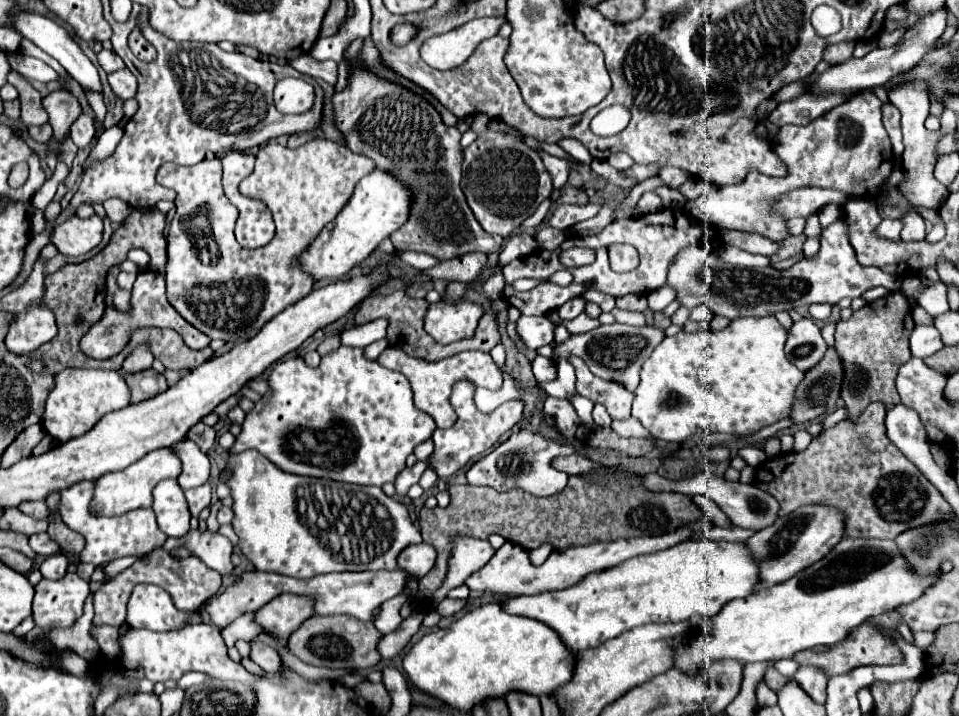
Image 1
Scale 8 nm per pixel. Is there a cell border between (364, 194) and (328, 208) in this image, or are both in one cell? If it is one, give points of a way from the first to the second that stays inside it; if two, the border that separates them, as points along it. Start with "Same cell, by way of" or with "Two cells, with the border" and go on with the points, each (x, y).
Two cells, with the border (318, 234), (327, 223), (330, 223), (341, 212), (341, 209), (351, 198), (355, 185), (363, 177), (370, 175), (370, 172), (376, 169)

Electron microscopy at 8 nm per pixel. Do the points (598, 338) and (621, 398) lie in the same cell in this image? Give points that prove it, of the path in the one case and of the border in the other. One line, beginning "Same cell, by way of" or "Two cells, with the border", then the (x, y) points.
Two cells, with the border (576, 356), (583, 359), (588, 370), (593, 375), (610, 382), (620, 383), (627, 391), (634, 392)

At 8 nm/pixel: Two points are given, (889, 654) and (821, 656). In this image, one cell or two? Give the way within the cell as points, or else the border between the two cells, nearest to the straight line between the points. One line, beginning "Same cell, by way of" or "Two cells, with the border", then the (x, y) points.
Same cell, by way of (859, 656), (836, 651)

